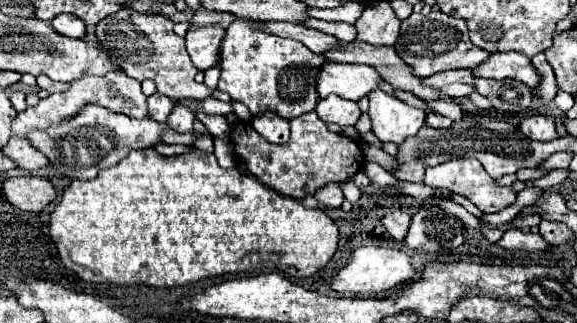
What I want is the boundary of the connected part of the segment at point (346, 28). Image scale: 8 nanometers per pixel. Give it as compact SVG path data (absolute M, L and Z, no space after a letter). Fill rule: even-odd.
M311 19L311 21L305 21L301 25L311 27L311 29L317 29L317 31L323 31L327 35L333 35L333 37L337 37L343 43L349 43L349 41L355 41L357 39L357 29L353 25L347 25L347 23L327 23L327 21Z

